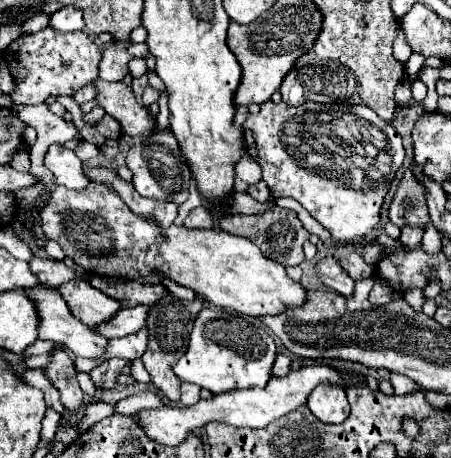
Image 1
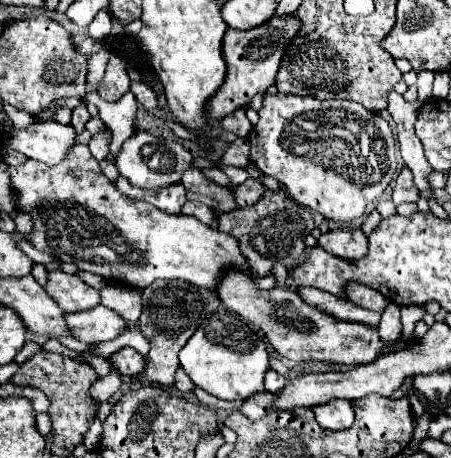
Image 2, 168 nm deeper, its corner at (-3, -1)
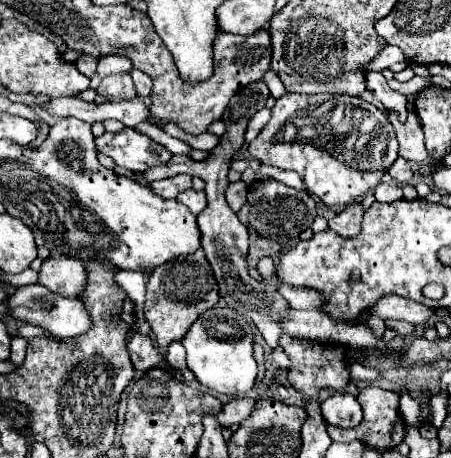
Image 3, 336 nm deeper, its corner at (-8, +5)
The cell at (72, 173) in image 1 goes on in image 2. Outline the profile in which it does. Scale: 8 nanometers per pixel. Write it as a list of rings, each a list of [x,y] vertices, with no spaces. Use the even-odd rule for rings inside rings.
[[[49,120],[49,122],[35,122],[25,130],[9,132],[7,144],[13,150],[25,154],[27,158],[53,166],[67,158],[73,146],[73,138],[75,138],[75,128],[71,124]]]

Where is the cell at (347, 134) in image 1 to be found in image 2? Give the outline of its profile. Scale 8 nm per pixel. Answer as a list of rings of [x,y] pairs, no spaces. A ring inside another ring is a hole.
[[[265,94],[259,122],[247,136],[251,162],[267,176],[279,180],[291,200],[319,212],[323,218],[353,224],[379,200],[397,174],[395,138],[387,120],[353,100],[317,100],[311,96]]]

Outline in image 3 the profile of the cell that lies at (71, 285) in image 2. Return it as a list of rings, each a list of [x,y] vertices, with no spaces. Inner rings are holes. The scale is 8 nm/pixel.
[[[64,254],[48,256],[38,272],[38,284],[66,298],[78,298],[80,290],[84,290],[84,282],[86,270],[82,260]]]

